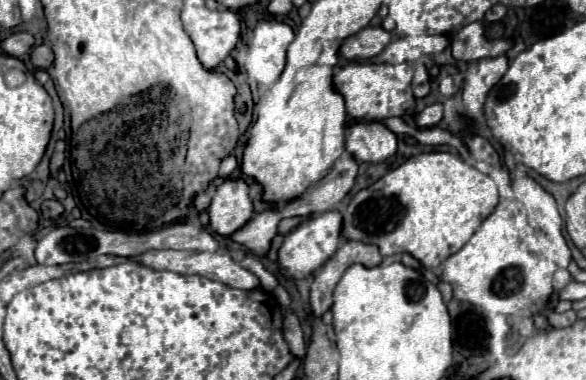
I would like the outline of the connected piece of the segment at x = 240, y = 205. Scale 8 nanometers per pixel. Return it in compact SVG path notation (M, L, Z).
M224 179L210 201L208 215L210 227L218 235L232 235L238 231L254 213L252 199L244 179Z

